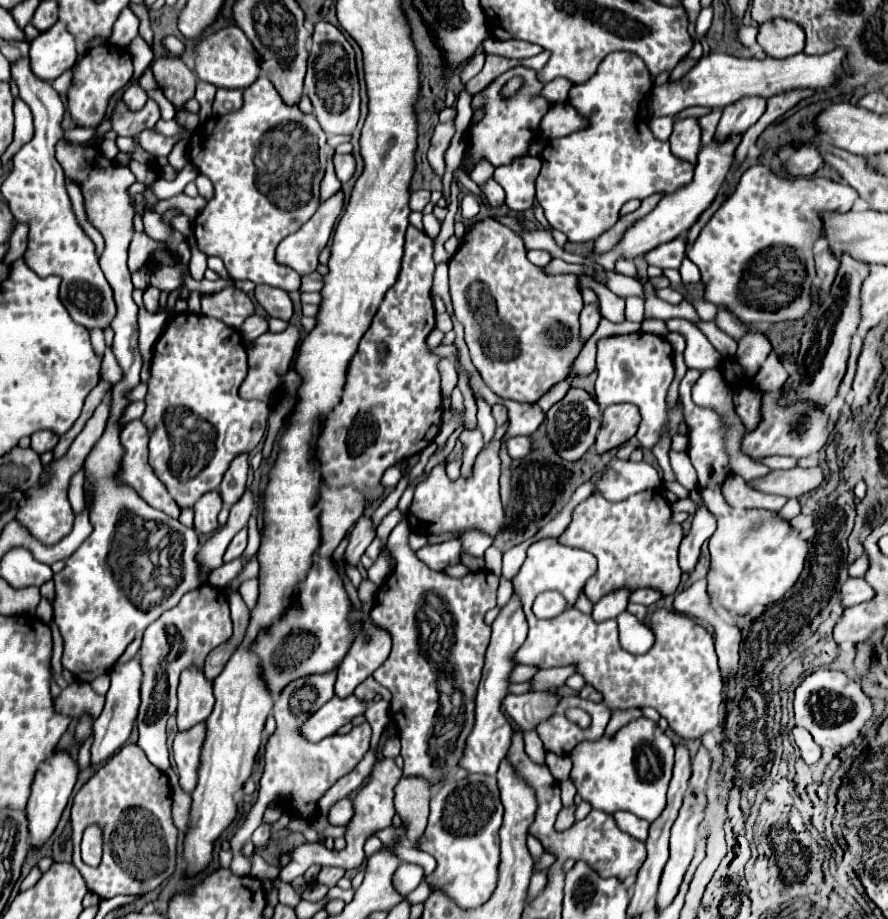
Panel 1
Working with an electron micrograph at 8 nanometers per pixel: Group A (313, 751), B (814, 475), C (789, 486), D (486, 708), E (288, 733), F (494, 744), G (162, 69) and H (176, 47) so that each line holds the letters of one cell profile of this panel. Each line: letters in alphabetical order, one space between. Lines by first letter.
A E
B C
D F
G
H

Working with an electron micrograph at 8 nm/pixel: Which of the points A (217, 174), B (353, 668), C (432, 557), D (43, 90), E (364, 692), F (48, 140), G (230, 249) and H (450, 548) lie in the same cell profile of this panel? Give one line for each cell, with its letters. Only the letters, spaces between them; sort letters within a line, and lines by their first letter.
A G
B
C H
D F
E

